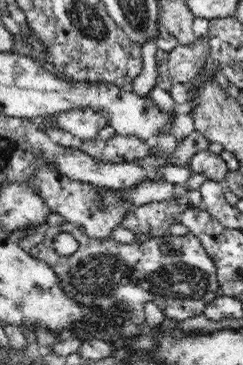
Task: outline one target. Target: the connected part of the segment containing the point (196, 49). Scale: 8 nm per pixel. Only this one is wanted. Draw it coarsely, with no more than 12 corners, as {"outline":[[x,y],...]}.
{"outline":[[208,38],[168,52],[173,81],[189,84],[204,67]]}

